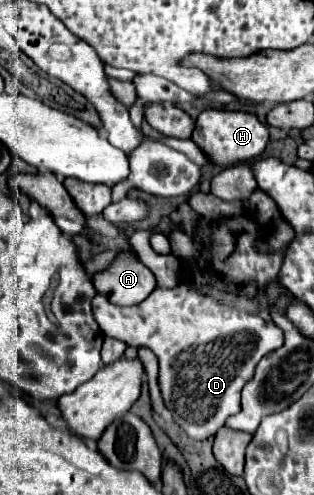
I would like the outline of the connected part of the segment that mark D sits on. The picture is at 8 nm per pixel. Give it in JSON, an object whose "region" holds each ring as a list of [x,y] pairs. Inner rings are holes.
{"region":[[[175,286],[171,290],[167,288],[155,288],[149,298],[145,298],[141,304],[131,308],[115,306],[107,300],[107,296],[97,294],[93,300],[93,312],[95,320],[101,326],[105,336],[119,338],[131,346],[147,346],[151,348],[159,358],[159,388],[163,394],[165,406],[173,412],[173,420],[185,430],[187,436],[195,440],[207,440],[217,434],[221,426],[225,426],[225,420],[231,414],[239,412],[239,400],[241,390],[245,388],[245,382],[253,378],[257,362],[269,354],[271,350],[279,348],[283,344],[283,332],[273,324],[265,322],[259,316],[245,314],[243,310],[233,310],[229,306],[219,306],[205,294],[183,286]]]}

